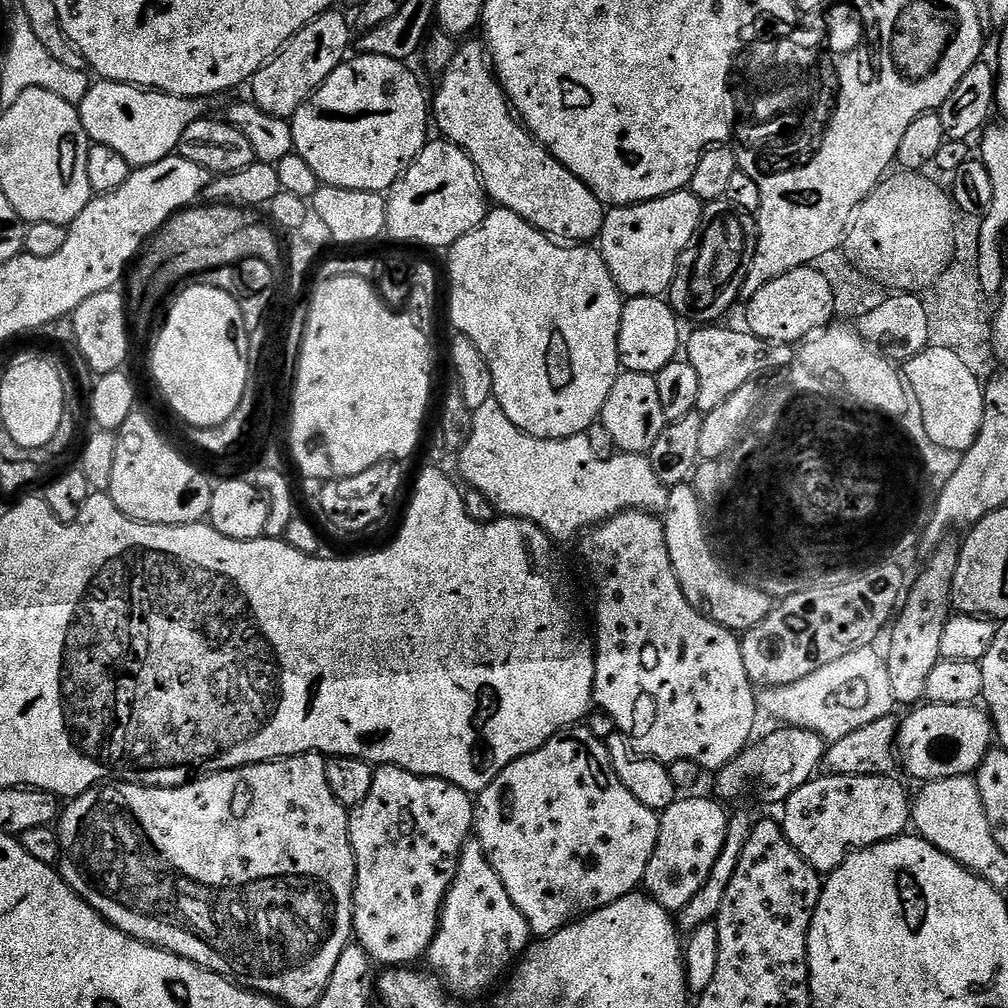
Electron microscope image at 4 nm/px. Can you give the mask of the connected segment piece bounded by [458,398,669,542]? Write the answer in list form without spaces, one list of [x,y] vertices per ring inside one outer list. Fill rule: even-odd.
[[[493,398],[472,414],[472,429],[466,446],[460,452],[459,479],[468,488],[481,492],[496,508],[501,517],[514,520],[528,520],[538,526],[553,541],[575,541],[585,530],[604,523],[612,516],[623,512],[663,513],[668,504],[669,489],[658,482],[654,474],[654,466],[644,454],[615,454],[609,460],[603,460],[592,449],[587,435],[571,436],[565,440],[543,440],[527,436],[506,414],[502,414],[502,406]]]

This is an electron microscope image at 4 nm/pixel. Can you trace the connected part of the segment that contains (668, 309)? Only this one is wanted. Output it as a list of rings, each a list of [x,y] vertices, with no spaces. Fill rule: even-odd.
[[[634,296],[624,300],[624,309],[618,330],[620,363],[629,372],[660,372],[677,359],[682,348],[681,321],[667,299],[659,296]]]

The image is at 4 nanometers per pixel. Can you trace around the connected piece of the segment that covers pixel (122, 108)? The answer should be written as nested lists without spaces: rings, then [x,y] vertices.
[[[100,80],[93,83],[91,90],[82,98],[78,105],[82,126],[86,130],[89,141],[92,144],[110,146],[117,154],[122,154],[126,162],[133,169],[145,168],[154,163],[152,156],[152,116],[156,119],[156,128],[160,133],[156,140],[165,144],[168,150],[175,149],[179,145],[186,126],[190,126],[195,120],[205,119],[212,108],[213,101],[208,98],[193,98],[191,96],[166,96],[157,95],[156,109],[152,112],[151,91],[137,88],[135,84],[119,84],[113,80]]]

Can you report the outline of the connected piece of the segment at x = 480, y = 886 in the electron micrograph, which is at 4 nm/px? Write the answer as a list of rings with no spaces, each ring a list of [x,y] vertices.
[[[469,838],[460,852],[454,882],[444,899],[436,937],[428,947],[427,967],[453,997],[480,996],[519,961],[529,943],[526,918],[510,902],[510,894],[506,894],[502,878],[494,874],[494,866],[490,866],[479,840]]]

